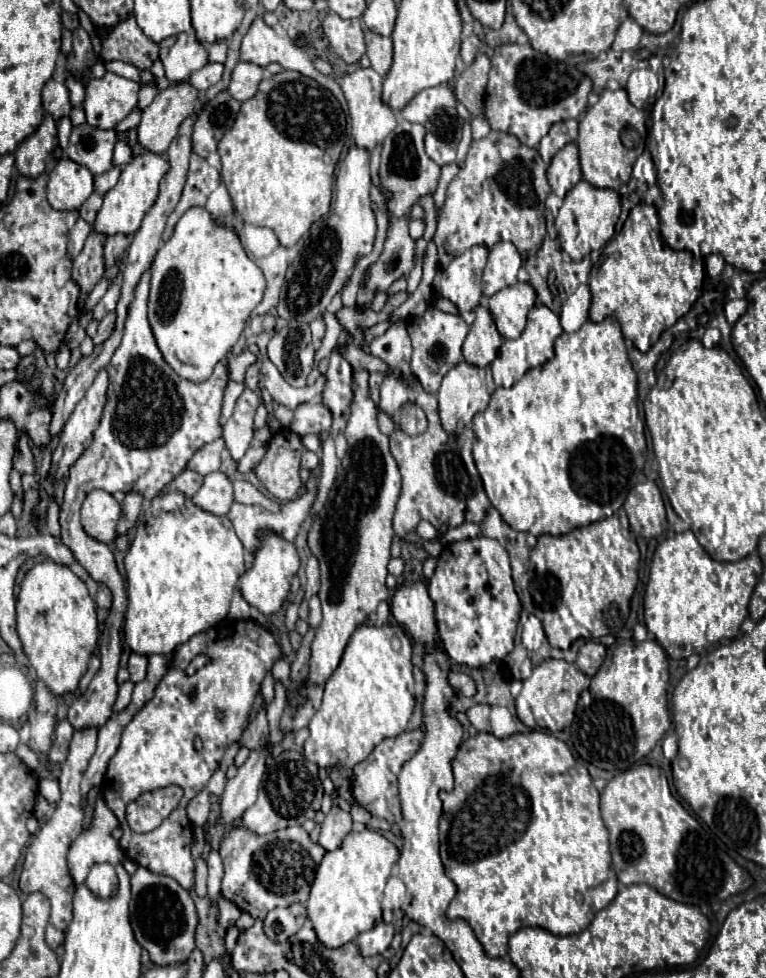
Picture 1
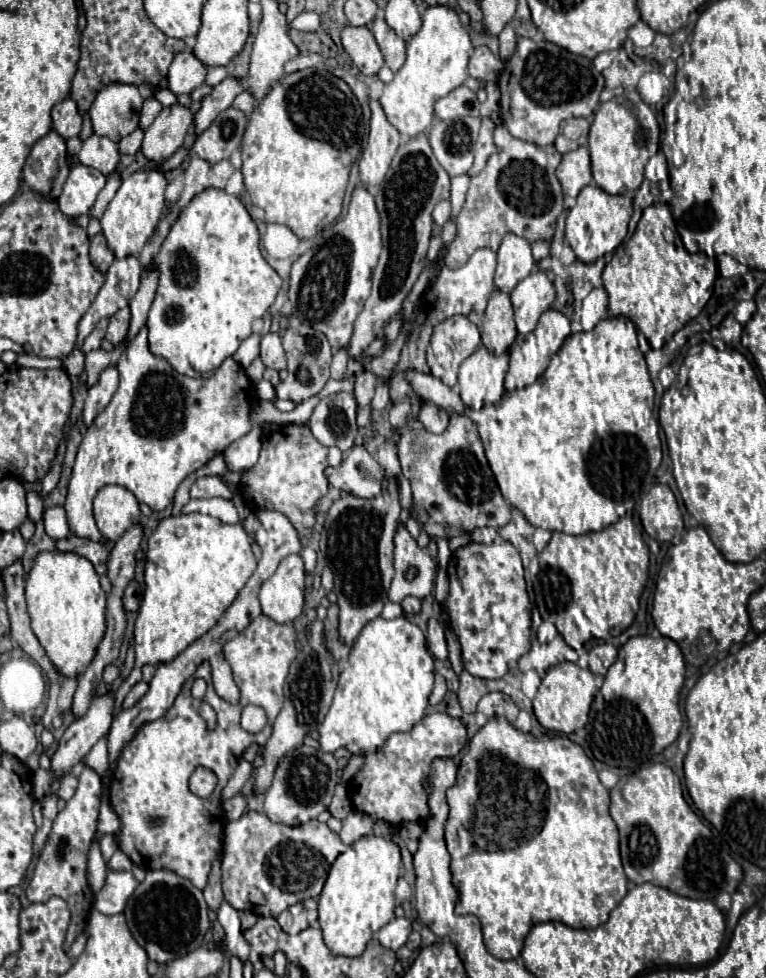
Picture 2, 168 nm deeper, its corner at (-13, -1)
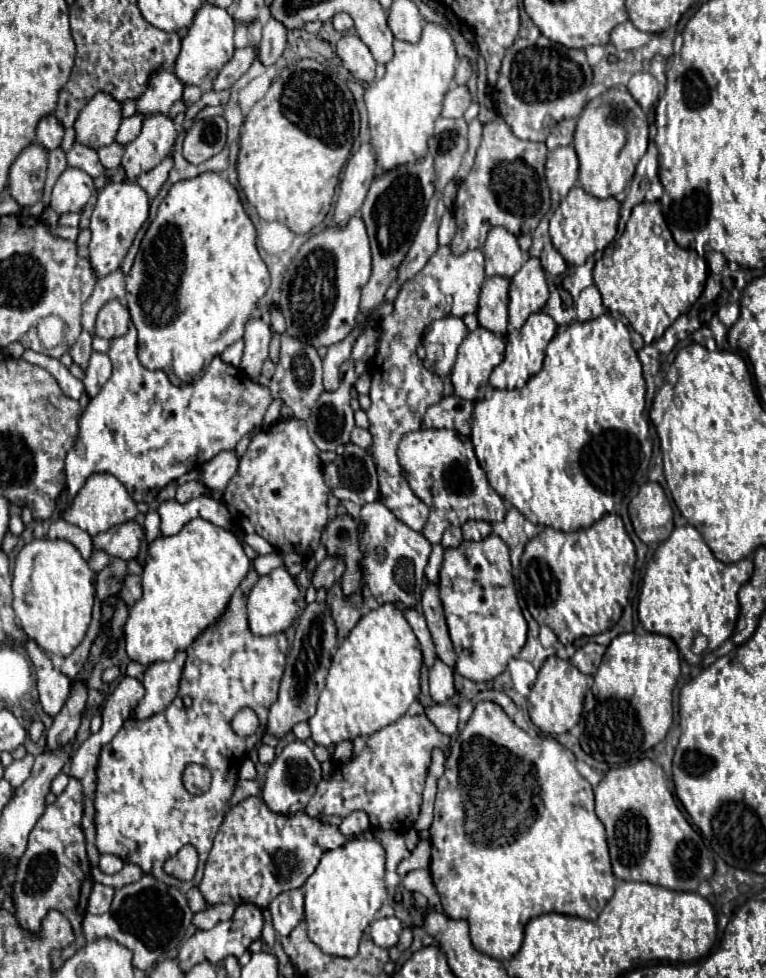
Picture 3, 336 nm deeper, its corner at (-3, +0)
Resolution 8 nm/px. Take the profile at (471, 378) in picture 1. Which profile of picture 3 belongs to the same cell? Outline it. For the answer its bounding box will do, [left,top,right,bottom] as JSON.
[452,327,506,401]

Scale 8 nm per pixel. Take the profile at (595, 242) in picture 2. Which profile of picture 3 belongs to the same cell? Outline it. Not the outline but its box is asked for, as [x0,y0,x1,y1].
[550,187,620,265]

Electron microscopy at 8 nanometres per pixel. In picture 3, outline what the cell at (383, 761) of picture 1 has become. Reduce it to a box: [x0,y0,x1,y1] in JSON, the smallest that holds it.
[306,715,450,833]

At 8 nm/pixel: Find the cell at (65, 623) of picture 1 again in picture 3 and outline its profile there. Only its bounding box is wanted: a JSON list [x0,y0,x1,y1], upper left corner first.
[12,539,94,657]

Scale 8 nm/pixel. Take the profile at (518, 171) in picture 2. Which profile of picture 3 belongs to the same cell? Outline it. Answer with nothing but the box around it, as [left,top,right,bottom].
[450,117,550,255]

